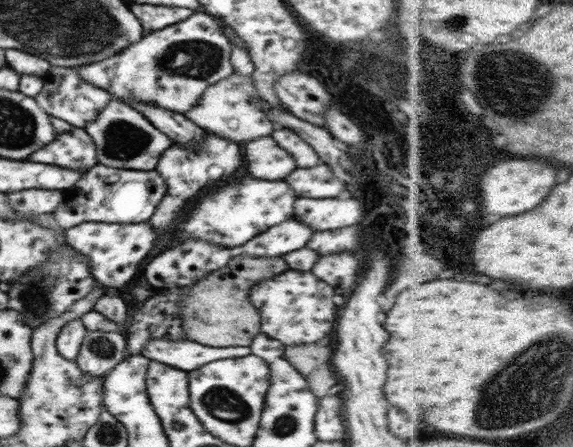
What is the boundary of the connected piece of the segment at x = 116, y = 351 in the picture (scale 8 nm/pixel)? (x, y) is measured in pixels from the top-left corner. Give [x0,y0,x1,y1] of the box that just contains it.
[74,331,126,377]

